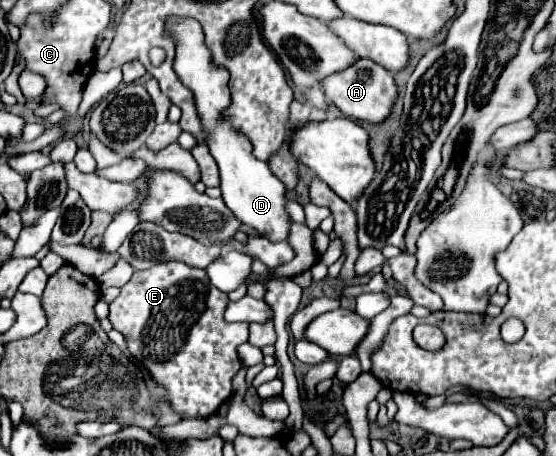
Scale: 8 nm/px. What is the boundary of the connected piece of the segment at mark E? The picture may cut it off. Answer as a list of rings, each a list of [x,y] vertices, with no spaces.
[[[178,261],[158,263],[146,271],[134,271],[118,299],[110,303],[108,319],[112,327],[124,335],[130,355],[144,365],[154,383],[166,389],[170,407],[182,419],[210,419],[216,415],[220,405],[232,397],[232,379],[242,367],[238,345],[248,341],[248,325],[226,323],[222,317],[226,303],[228,297],[206,281],[204,269]]]

